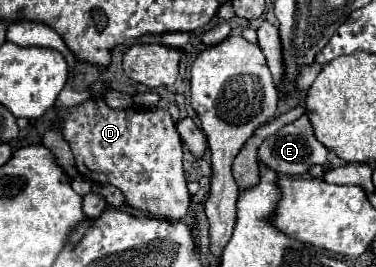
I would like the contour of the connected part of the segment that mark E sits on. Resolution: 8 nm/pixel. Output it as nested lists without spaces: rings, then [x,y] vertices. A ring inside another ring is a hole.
[[[302,115],[298,121],[282,127],[272,137],[266,137],[262,145],[258,147],[258,163],[266,165],[268,169],[274,169],[278,175],[302,175],[308,171],[310,165],[326,163],[328,149],[314,137],[312,125],[306,115]]]

